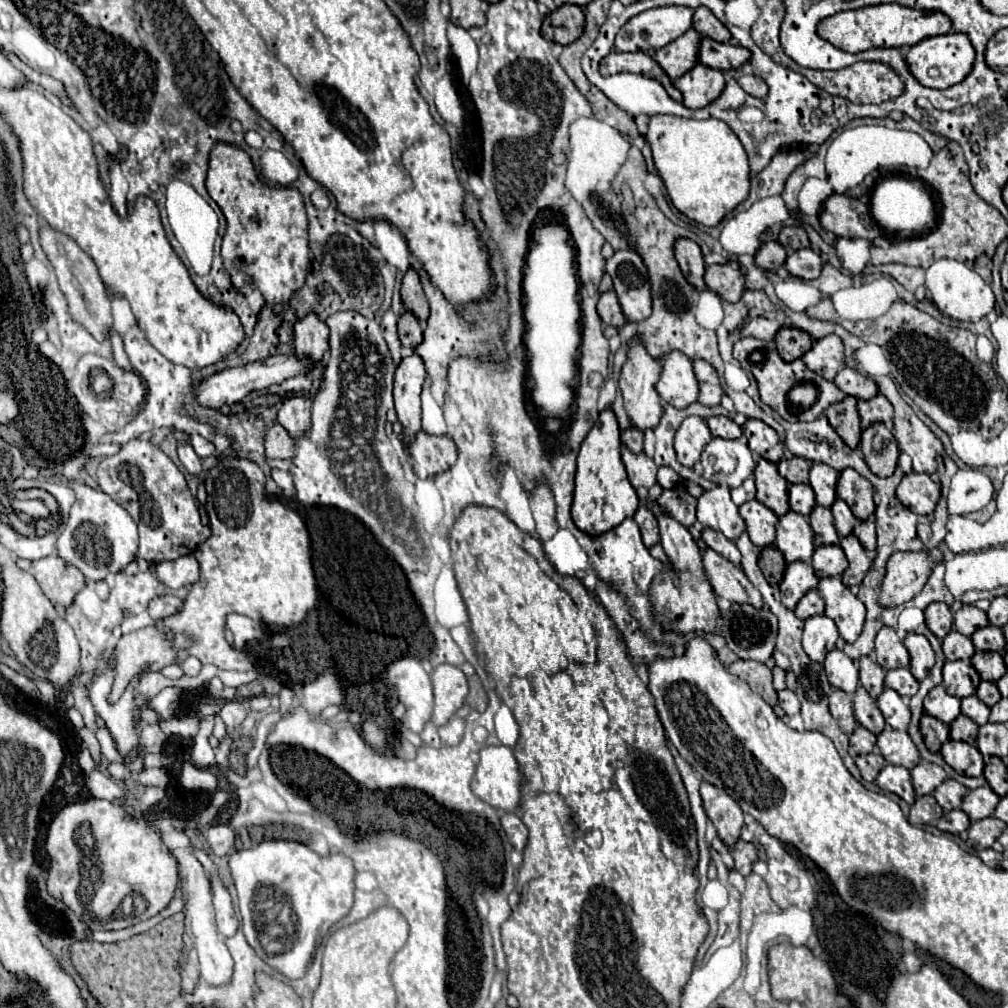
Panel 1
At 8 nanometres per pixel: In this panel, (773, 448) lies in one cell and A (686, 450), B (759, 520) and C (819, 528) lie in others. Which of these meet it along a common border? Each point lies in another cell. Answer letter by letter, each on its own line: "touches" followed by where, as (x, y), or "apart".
A: apart
B: apart
C: apart

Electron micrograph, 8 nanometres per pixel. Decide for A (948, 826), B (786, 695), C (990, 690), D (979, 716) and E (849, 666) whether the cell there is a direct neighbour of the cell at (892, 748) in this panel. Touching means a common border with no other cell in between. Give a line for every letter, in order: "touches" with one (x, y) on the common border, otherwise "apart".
A: apart
B: apart
C: apart
D: apart
E: apart

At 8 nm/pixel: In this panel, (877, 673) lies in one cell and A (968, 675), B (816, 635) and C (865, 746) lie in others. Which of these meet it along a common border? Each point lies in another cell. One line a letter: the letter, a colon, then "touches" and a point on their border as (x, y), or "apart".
A: apart
B: apart
C: apart

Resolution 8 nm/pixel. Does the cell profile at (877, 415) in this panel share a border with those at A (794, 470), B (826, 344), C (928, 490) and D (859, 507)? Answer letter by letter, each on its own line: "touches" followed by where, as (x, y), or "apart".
A: apart
B: apart
C: apart
D: apart

